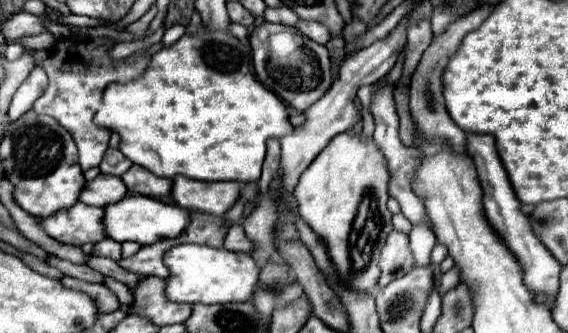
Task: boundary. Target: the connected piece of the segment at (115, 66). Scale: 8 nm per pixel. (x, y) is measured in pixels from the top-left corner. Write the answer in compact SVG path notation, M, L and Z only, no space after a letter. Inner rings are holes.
M58 39L54 47L50 49L50 57L40 63L40 67L46 69L48 73L48 89L44 91L42 97L36 99L34 111L44 113L54 117L64 129L68 129L74 137L74 143L78 147L78 157L80 157L80 167L82 171L90 167L98 167L102 161L104 151L108 149L110 141L110 131L102 129L94 123L96 109L100 107L102 93L110 83L130 83L138 79L146 67L148 67L148 57L142 57L140 61L132 65L124 65L122 61L112 61L108 57L110 47L114 45L114 39L108 39L102 47L92 47L90 41L74 41L74 39Z

